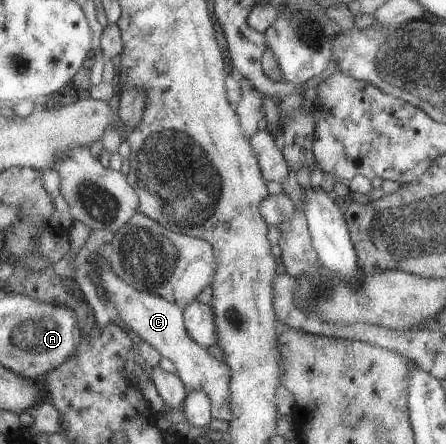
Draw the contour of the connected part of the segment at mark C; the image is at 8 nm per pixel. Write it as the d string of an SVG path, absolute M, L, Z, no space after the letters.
M101 247L98 253L89 257L89 261L95 264L96 274L100 277L100 282L106 291L105 297L111 302L119 317L131 333L144 339L161 354L161 357L167 357L174 363L177 369L176 375L184 382L186 389L203 389L208 394L211 401L212 418L230 422L233 418L232 405L229 400L232 369L226 362L212 357L208 352L208 347L201 346L188 333L180 305L168 301L165 297L154 294L152 291L147 291L147 289L136 289L112 271L110 261L108 261L107 247Z

